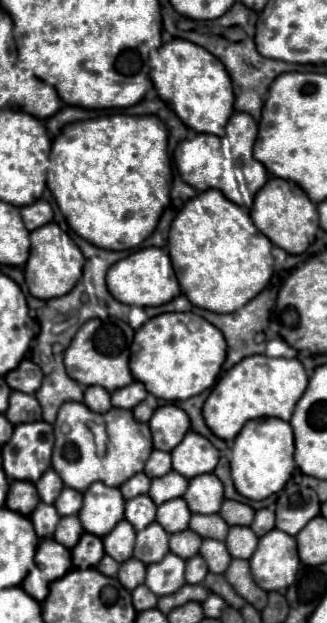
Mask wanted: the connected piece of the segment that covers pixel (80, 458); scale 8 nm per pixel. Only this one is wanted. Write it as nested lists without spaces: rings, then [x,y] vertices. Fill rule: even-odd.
[[[66,401],[60,407],[56,423],[54,423],[54,437],[56,441],[54,441],[54,451],[52,451],[52,469],[60,473],[66,487],[72,487],[76,491],[88,489],[92,481],[104,481],[106,485],[120,487],[128,477],[132,477],[132,473],[140,473],[144,469],[154,449],[148,425],[136,421],[130,409],[112,407],[104,415],[96,415],[84,403],[78,403],[78,401]],[[90,421],[96,421],[96,423],[106,421],[108,425],[110,443],[108,443],[108,451],[104,457],[96,455],[94,435],[88,427]]]

